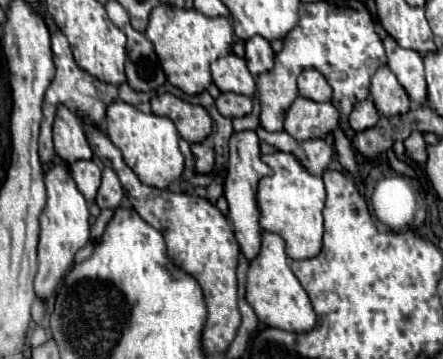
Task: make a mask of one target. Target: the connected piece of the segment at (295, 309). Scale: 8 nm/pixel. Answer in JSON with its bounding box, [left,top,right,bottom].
[246,230,316,332]

